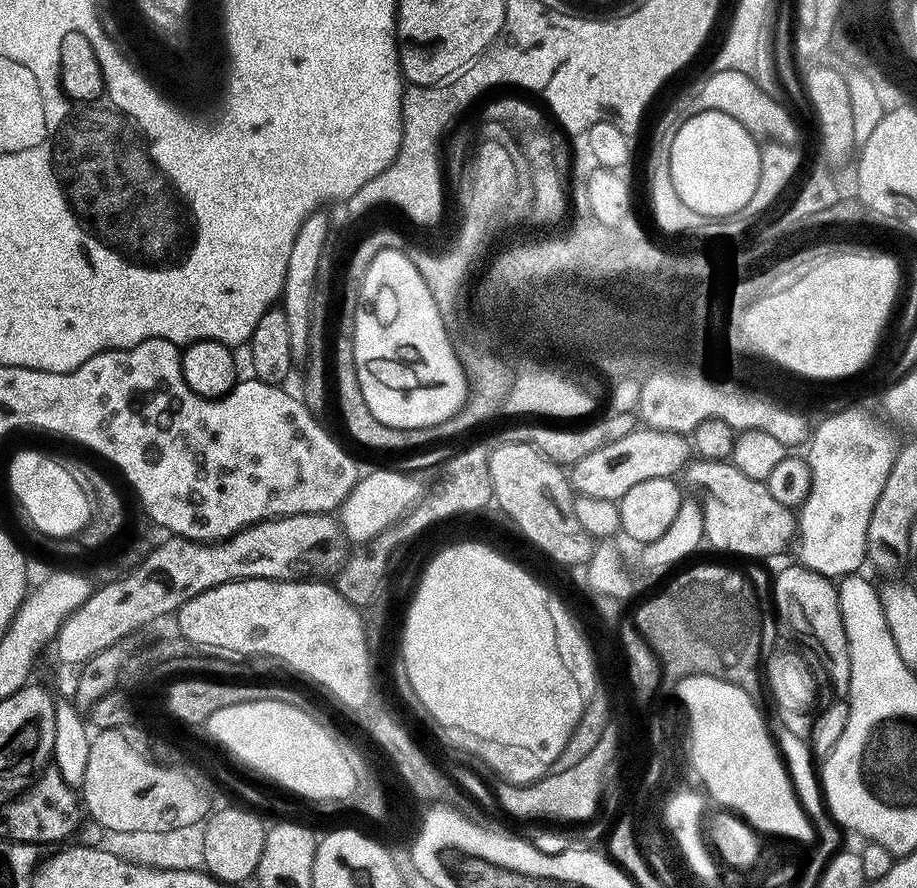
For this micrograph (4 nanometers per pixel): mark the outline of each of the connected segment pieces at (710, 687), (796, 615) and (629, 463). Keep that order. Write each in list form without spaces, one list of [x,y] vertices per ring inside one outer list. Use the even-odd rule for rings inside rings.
[[[687,676],[684,680],[675,681],[675,688],[688,700],[688,708],[692,708],[692,724],[696,740],[696,757],[691,768],[695,772],[704,772],[704,780],[708,780],[708,788],[720,796],[720,800],[732,807],[748,812],[760,828],[772,828],[772,832],[789,832],[792,836],[808,836],[808,831],[814,827],[790,775],[781,749],[774,736],[768,733],[764,725],[764,716],[756,709],[757,701],[749,696],[743,688],[734,686],[725,680],[709,676]]]
[[[792,562],[776,576],[772,584],[772,596],[776,599],[776,612],[780,620],[824,663],[831,691],[837,697],[848,695],[850,686],[850,650],[846,642],[846,630],[842,626],[842,610],[838,606],[837,585],[831,579]]]
[[[637,427],[624,438],[607,443],[585,457],[578,458],[570,468],[571,487],[582,496],[619,502],[626,490],[638,486],[638,482],[663,476],[675,477],[690,460],[690,444],[684,440],[687,439],[679,432],[659,432],[656,428]]]

